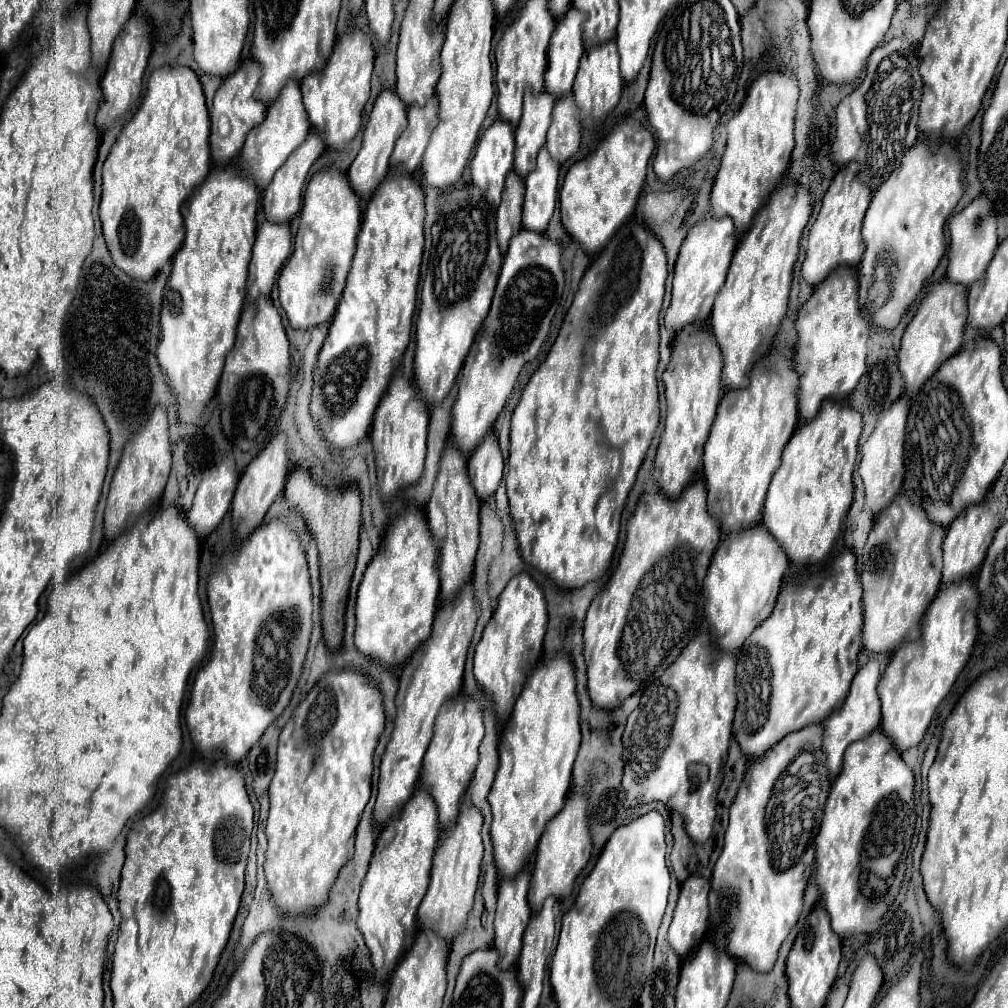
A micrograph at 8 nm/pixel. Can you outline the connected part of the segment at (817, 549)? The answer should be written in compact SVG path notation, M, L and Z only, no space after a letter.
M825 400L819 416L799 426L783 450L783 462L767 492L763 526L799 568L823 560L841 532L843 518L853 502L853 470L861 426L857 410L837 400Z

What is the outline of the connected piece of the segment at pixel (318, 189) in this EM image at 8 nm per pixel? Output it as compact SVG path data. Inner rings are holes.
M337 170L317 172L311 178L305 192L293 254L279 276L279 300L293 328L307 330L311 326L329 322L333 318L341 292L345 288L345 280L351 268L351 258L355 254L355 240L359 234L359 226L361 226L361 204L359 204L359 196L349 188L347 176Z

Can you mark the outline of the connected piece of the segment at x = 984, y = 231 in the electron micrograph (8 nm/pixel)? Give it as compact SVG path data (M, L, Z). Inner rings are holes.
M979 196L965 210L955 214L949 220L949 230L951 230L951 244L949 244L947 278L953 280L955 284L963 284L963 286L971 286L977 280L983 280L987 266L999 244L997 222L995 222L995 214L991 210L989 198Z

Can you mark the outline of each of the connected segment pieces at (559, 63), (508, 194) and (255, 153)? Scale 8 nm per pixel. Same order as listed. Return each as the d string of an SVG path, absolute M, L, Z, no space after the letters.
M569 8L565 18L557 22L547 50L545 92L549 92L553 98L569 96L573 92L579 60L585 52L581 32L583 16L577 12L577 8Z
M511 172L505 182L501 206L497 208L497 240L499 240L499 248L503 254L509 248L511 236L515 236L521 230L523 194L525 194L523 182L519 180L515 172Z
M289 80L289 84L283 88L279 100L275 100L267 108L267 116L265 116L263 124L259 124L257 128L253 128L253 132L249 132L249 136L245 140L245 146L241 150L241 156L239 156L241 172L245 172L245 176L255 180L257 188L263 192L269 186L269 180L273 180L277 168L289 158L289 154L297 146L303 144L309 130L311 128L309 128L309 122L307 122L307 116L305 116L299 82Z

